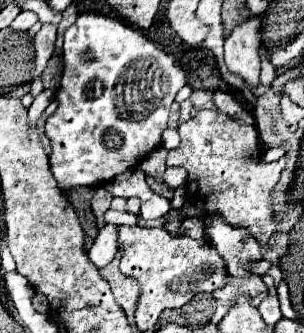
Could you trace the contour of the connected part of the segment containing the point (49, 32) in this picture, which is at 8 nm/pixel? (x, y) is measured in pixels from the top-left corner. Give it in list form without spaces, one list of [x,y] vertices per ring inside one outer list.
[[[44,23],[42,29],[34,37],[34,47],[36,47],[36,69],[34,69],[34,77],[38,77],[46,69],[46,63],[48,63],[48,59],[54,53],[56,29],[58,29],[56,25]]]

